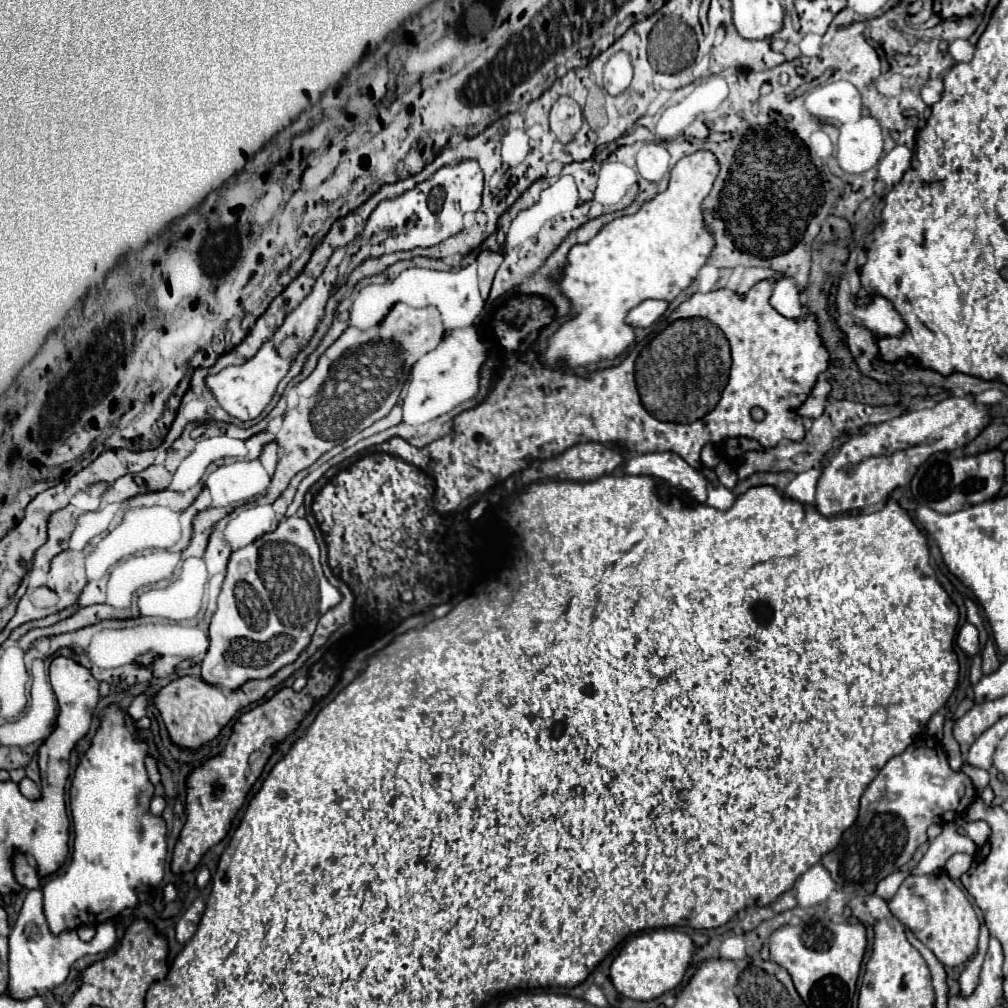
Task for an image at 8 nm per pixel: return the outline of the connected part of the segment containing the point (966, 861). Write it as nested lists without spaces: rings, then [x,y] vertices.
[[[957,853],[957,855],[953,855],[953,857],[947,861],[945,871],[947,871],[947,875],[949,875],[953,881],[957,881],[957,879],[969,869],[971,861],[973,861],[971,855],[967,855],[967,853]]]

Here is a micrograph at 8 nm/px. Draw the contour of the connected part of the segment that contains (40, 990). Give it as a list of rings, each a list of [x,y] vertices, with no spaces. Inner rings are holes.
[[[39,889],[30,890],[25,897],[25,905],[17,917],[15,927],[9,935],[9,997],[17,1001],[27,1001],[29,997],[43,995],[57,985],[61,985],[67,979],[69,967],[85,957],[85,955],[97,955],[113,949],[117,941],[115,925],[111,921],[101,923],[97,929],[97,935],[85,943],[77,937],[77,931],[63,931],[61,935],[51,933],[43,911],[43,894]],[[27,917],[39,917],[39,919],[27,919]]]

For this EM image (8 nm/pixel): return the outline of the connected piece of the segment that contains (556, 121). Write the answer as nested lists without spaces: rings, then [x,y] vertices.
[[[559,97],[551,109],[549,121],[551,121],[551,133],[561,143],[569,143],[577,131],[581,129],[583,117],[581,107],[571,97]]]

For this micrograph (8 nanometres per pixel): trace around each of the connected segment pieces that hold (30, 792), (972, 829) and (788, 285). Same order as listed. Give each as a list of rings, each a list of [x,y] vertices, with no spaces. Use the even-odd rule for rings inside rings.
[[[23,779],[21,783],[19,783],[19,789],[21,789],[21,793],[27,797],[27,799],[31,799],[31,801],[35,801],[35,799],[39,799],[41,797],[41,791],[31,779]]]
[[[961,821],[961,827],[965,829],[965,833],[971,837],[971,841],[973,841],[977,847],[981,847],[981,845],[987,841],[989,833],[991,833],[991,829],[989,829],[989,825],[987,825],[985,821],[973,821],[973,823]]]
[[[783,277],[773,285],[771,305],[777,313],[781,313],[783,317],[789,317],[789,319],[799,319],[807,311],[799,301],[799,291],[791,277]]]

